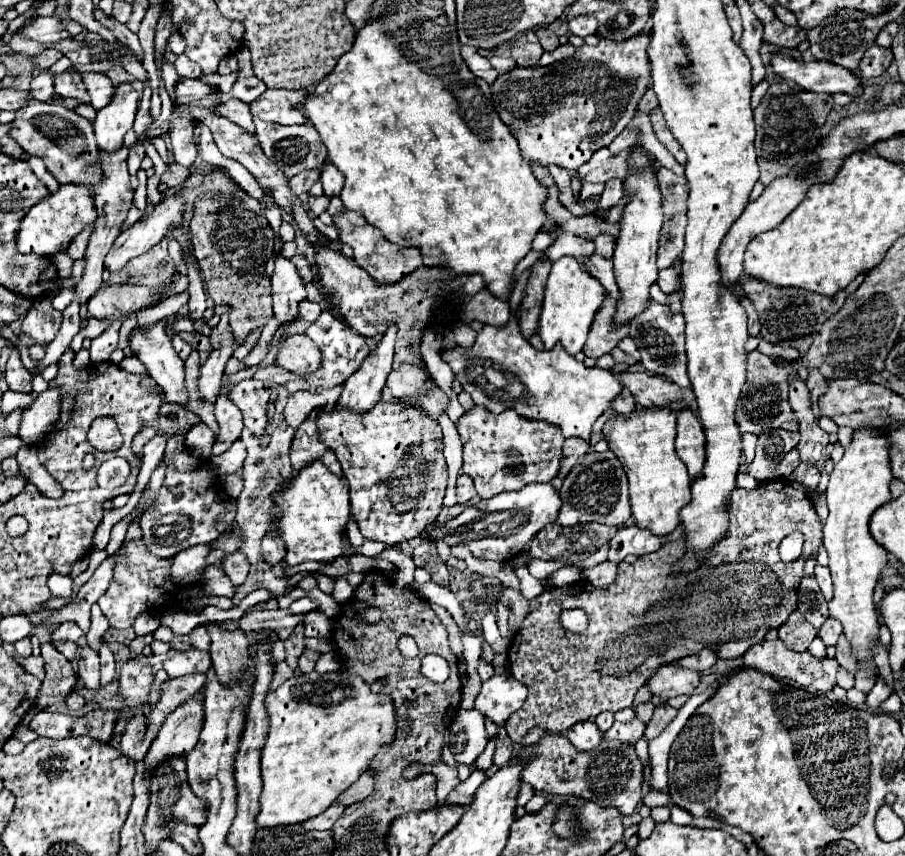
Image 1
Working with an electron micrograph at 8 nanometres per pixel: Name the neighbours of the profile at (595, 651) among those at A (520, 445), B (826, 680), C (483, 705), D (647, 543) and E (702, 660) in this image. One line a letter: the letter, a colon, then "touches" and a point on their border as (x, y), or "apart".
A: apart
B: touches (752, 645)
C: touches (524, 699)
D: touches (651, 552)
E: touches (700, 650)

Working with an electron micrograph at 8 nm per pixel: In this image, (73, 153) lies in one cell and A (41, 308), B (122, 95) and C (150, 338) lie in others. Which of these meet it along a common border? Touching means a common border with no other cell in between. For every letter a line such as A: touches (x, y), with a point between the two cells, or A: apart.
A: apart
B: touches (94, 136)
C: apart

